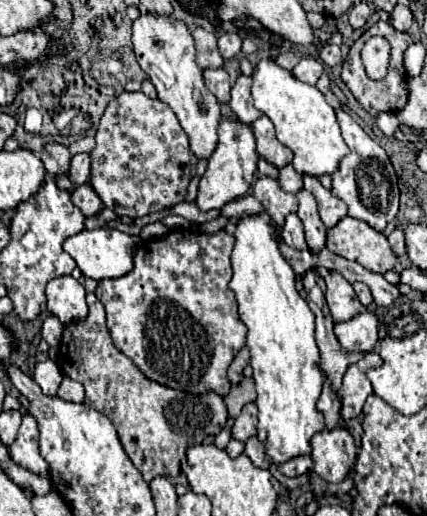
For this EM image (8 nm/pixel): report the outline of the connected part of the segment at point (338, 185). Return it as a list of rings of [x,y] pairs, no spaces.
[[[336,105],[334,111],[340,121],[342,137],[344,137],[346,145],[350,147],[350,155],[346,155],[340,161],[340,167],[330,175],[332,177],[330,193],[348,205],[350,217],[366,221],[370,227],[384,231],[384,227],[394,221],[398,207],[400,207],[400,191],[398,191],[396,171],[388,159],[386,151],[372,137],[368,137],[364,133],[364,129],[340,105]]]

